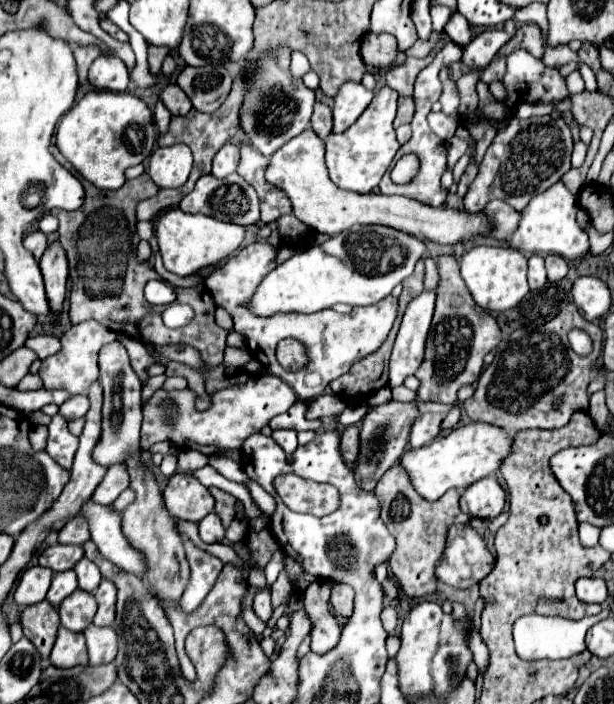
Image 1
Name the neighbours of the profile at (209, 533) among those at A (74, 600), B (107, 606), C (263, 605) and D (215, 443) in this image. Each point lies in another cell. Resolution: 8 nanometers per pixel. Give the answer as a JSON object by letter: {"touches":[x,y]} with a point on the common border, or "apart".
{"A":"apart","B":"apart","C":"apart","D":"apart"}

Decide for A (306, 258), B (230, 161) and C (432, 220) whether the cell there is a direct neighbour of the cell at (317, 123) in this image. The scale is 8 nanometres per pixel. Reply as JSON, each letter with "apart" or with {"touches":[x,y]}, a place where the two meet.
{"A":"apart","B":"apart","C":{"touches":[316,134]}}

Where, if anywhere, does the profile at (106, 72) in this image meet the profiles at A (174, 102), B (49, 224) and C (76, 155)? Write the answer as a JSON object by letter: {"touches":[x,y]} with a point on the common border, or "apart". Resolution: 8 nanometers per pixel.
{"A":"apart","B":"apart","C":{"touches":[111,90]}}

